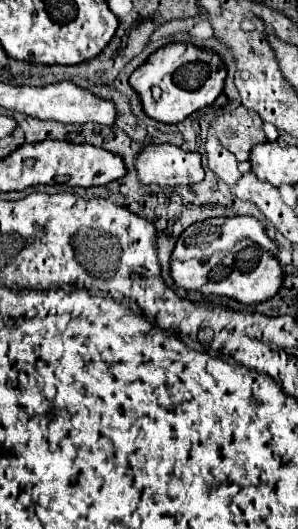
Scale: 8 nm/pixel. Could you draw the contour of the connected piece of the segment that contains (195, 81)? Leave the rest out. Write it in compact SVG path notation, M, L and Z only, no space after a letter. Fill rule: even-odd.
M166 44L156 50L142 66L138 66L128 82L140 96L146 116L164 124L178 124L192 112L212 104L222 92L224 78L226 68L214 52L196 48L192 44ZM152 86L158 86L162 90L162 96L158 100L154 100L150 94Z

